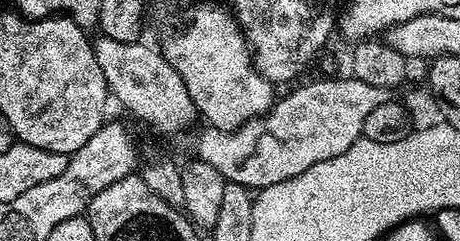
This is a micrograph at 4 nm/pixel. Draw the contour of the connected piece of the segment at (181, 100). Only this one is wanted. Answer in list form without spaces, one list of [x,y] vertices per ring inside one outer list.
[[[98,35],[93,53],[114,101],[118,100],[135,119],[150,124],[157,132],[181,132],[192,126],[193,119],[198,119],[195,102],[191,102],[183,78],[179,78],[175,66],[167,62],[164,51],[157,49],[156,52],[145,43],[115,42],[115,38]]]

